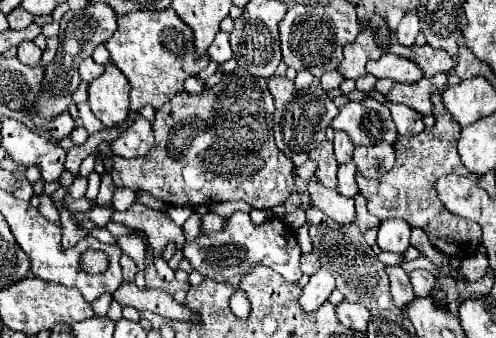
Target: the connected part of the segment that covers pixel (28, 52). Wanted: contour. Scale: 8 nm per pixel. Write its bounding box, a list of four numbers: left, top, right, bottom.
[17,41,41,65]

